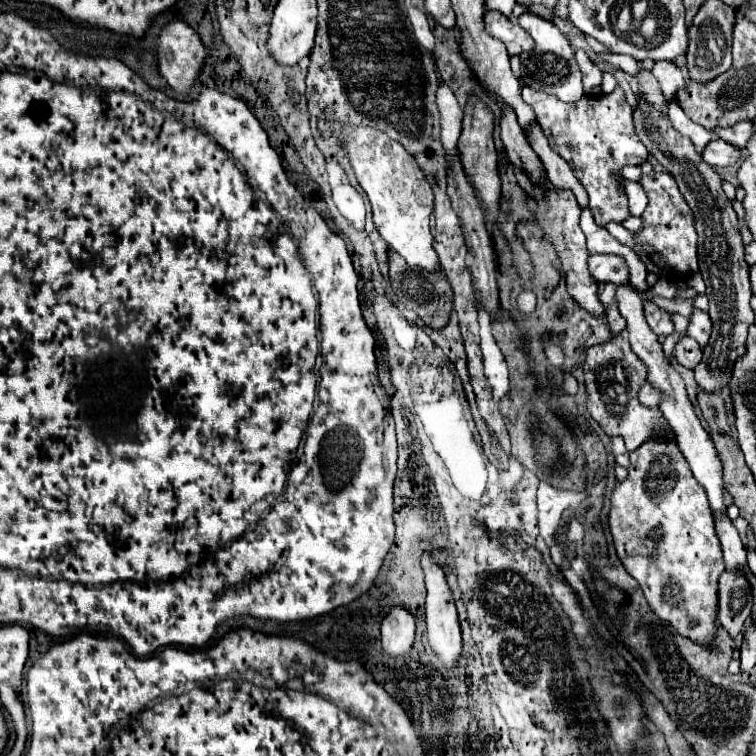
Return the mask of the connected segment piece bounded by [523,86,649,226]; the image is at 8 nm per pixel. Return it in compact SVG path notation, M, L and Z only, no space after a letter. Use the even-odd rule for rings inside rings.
M523 86L523 100L533 106L537 114L537 122L547 136L551 148L571 166L573 174L577 180L583 184L583 188L589 194L589 210L595 218L597 226L607 226L609 222L623 224L631 214L627 206L627 196L625 196L625 186L621 180L621 170L623 166L637 166L647 160L647 148L639 142L635 128L633 128L633 118L631 118L631 106L625 100L625 92L621 86L617 86L611 94L601 94L601 96L583 96L575 104L565 104L559 98L543 92L535 92L529 86Z

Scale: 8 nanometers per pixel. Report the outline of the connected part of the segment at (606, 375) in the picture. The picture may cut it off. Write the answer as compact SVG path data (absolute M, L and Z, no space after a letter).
M615 336L607 344L589 348L583 370L589 398L589 414L605 430L607 436L621 436L629 452L637 450L641 444L657 436L675 440L675 432L665 416L659 412L659 408L649 408L639 402L637 394L641 384L647 380L647 366L631 350L627 338Z

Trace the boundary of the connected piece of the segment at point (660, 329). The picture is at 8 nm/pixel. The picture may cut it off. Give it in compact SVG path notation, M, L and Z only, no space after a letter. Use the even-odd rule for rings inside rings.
M651 300L643 304L645 310L645 320L649 324L649 328L659 336L659 334L671 334L673 332L673 322L671 322L671 314L663 308L659 308L657 304L653 304Z

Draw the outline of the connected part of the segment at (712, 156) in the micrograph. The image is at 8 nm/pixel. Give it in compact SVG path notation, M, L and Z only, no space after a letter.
M721 138L713 140L707 144L707 148L701 152L703 160L715 168L721 166L733 166L735 162L741 160L741 148L731 146L729 142L723 142Z

